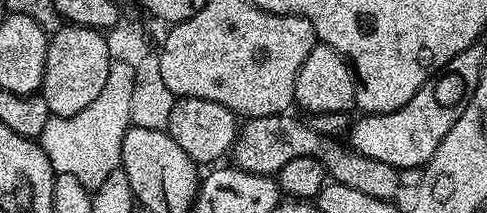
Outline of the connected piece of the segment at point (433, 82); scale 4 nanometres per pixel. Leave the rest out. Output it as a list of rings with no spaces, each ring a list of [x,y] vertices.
[[[441,71],[431,76],[424,85],[417,90],[414,98],[406,102],[393,112],[373,112],[361,115],[360,121],[351,125],[346,140],[353,152],[362,154],[366,158],[375,158],[377,162],[386,162],[386,166],[394,166],[397,170],[416,168],[428,163],[428,159],[438,150],[442,138],[450,134],[450,126],[458,122],[464,109],[464,100],[444,100],[448,94],[444,86],[456,88],[461,79],[457,75]]]

